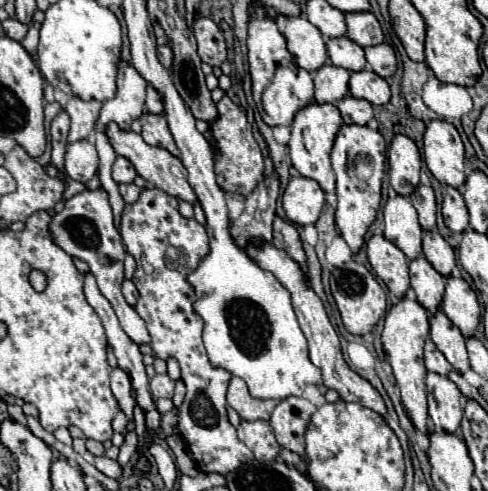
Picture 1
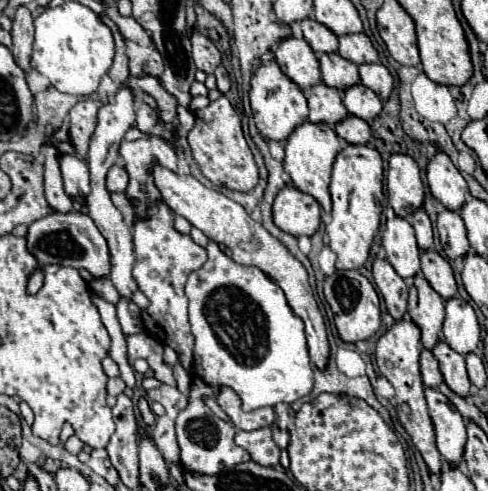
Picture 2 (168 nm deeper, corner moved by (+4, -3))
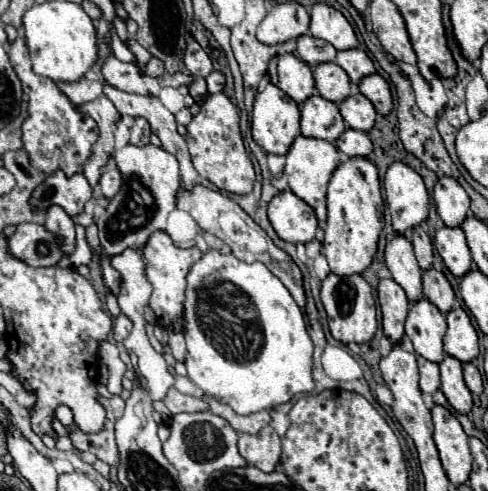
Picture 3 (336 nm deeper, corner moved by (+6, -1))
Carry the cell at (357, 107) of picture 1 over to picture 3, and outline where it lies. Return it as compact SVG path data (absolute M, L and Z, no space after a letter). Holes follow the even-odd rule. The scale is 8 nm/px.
M346 128L342 132L342 136L334 142L336 148L346 154L348 158L356 158L356 156L362 156L362 158L368 158L372 154L372 142L370 138L360 132L360 130L352 130L352 128Z

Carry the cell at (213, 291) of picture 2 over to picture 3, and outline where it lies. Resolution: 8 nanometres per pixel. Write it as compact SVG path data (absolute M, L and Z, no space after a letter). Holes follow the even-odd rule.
M208 250L190 270L184 300L184 334L186 334L186 370L188 378L204 390L206 396L228 404L238 414L272 410L290 402L296 394L314 390L312 380L312 338L300 306L286 286L262 264L246 264L234 254Z

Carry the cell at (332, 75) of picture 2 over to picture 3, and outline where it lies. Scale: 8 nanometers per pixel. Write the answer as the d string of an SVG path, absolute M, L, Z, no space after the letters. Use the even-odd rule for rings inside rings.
M332 62L320 64L312 70L312 76L314 76L314 82L316 82L318 94L324 96L326 100L332 100L334 104L342 102L352 92L348 74L338 64L332 64Z

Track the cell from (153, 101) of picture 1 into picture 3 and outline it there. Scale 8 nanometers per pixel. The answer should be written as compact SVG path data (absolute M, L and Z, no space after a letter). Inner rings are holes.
M138 118L134 122L132 136L130 136L130 144L136 144L136 146L150 144L150 126L148 126L148 122L144 118Z

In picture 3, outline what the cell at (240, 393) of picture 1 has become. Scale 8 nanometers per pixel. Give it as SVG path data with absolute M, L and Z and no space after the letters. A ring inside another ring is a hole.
M206 400L210 404L210 412L216 416L222 416L236 432L246 432L246 434L256 434L260 432L266 424L270 424L270 414L266 410L256 412L256 414L248 414L248 416L240 416L236 414L230 406L220 404L218 400Z

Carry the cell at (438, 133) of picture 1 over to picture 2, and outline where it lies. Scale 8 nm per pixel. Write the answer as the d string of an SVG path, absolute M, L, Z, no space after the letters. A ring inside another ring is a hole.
M438 150L434 158L430 158L426 166L426 178L434 198L438 198L450 210L460 210L460 206L468 198L468 184L452 164L452 160L442 154L442 150Z

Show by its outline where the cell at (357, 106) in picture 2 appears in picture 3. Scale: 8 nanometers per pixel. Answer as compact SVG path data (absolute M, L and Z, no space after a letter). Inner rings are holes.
M362 94L348 96L344 102L338 104L338 108L340 108L340 114L342 114L344 122L350 128L356 128L360 132L368 132L374 126L376 110L366 96L362 96Z

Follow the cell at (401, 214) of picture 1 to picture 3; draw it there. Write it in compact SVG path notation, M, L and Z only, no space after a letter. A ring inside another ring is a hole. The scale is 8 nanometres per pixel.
M394 236L386 244L386 266L398 282L410 302L422 300L422 270L416 264L416 256L412 252L412 242L406 236Z

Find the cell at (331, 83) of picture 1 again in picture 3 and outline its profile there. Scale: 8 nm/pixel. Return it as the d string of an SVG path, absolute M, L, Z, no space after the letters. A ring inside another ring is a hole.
M312 96L302 104L302 118L300 128L302 134L308 138L320 138L334 142L340 132L346 130L346 124L338 112L338 106L330 100L324 100L322 96Z

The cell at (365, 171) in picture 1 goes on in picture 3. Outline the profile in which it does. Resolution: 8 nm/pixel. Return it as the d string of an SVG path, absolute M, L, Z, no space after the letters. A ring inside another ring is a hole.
M348 158L338 166L328 184L328 226L322 244L332 274L350 276L364 272L378 250L378 238L384 228L384 200L378 170L368 158Z

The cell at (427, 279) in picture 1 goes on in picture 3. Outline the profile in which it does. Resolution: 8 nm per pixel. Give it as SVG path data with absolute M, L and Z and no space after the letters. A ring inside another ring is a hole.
M426 298L412 304L406 318L406 336L412 340L416 354L440 364L444 360L442 340L446 334L444 314Z

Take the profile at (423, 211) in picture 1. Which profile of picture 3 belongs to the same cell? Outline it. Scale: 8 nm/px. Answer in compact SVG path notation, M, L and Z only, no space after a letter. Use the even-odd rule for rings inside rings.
M416 226L410 240L412 240L412 246L414 246L416 260L418 260L420 268L422 270L432 268L432 240L430 240L430 236L420 226Z

